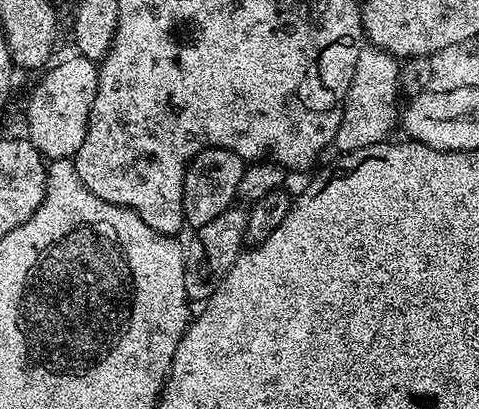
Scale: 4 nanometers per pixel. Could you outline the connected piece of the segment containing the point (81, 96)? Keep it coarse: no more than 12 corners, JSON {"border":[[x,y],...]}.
{"border":[[49,66],[28,99],[26,137],[48,161],[88,132],[98,67]]}

